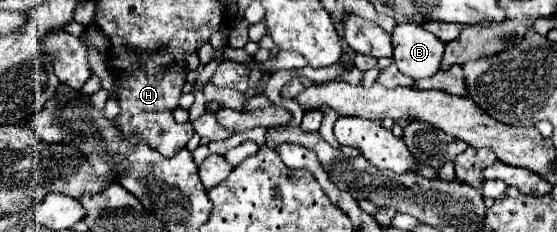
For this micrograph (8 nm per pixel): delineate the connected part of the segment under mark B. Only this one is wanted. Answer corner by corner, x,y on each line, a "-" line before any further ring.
400,23
390,33
394,61
412,79
432,77
440,69
444,43
418,23

